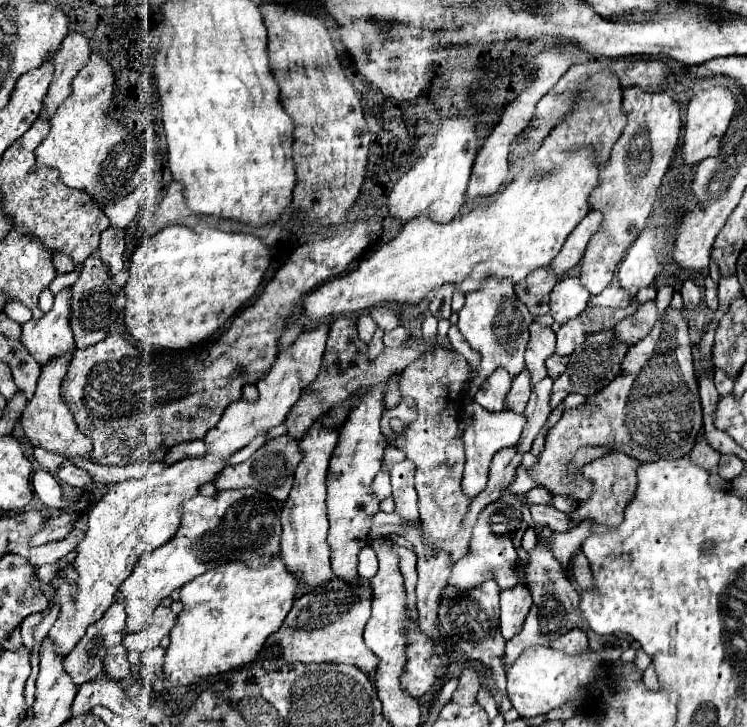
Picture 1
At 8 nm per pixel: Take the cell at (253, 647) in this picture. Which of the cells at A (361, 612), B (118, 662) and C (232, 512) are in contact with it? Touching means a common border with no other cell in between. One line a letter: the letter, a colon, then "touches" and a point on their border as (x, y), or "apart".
A: touches (276, 631)
B: apart
C: touches (229, 562)

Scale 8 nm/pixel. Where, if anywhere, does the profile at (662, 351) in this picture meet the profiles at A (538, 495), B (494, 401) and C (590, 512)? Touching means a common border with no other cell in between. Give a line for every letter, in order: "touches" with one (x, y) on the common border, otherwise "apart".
A: touches (545, 488)
B: apart
C: touches (592, 484)

